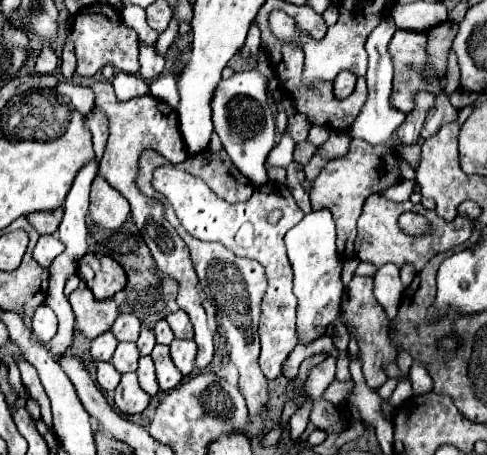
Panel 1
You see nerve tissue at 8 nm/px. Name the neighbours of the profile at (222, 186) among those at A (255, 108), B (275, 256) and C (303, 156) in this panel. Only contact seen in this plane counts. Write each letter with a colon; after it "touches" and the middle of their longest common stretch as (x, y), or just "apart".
A: touches (237, 168)
B: touches (212, 189)
C: apart

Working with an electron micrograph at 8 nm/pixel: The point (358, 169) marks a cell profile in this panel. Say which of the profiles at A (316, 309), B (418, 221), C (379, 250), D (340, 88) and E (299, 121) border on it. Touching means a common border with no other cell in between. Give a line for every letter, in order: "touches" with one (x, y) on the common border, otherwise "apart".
A: touches (335, 229)
B: apart
C: touches (358, 217)
D: apart
E: apart

